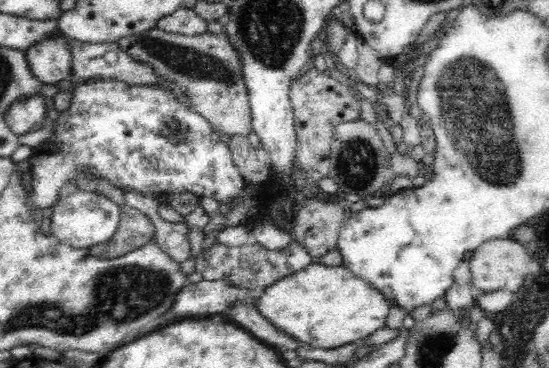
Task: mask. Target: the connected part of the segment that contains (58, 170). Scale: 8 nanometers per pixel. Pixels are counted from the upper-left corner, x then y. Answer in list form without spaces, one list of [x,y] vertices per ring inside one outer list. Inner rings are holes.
[[[97,77],[88,82],[77,81],[73,84],[73,88],[70,91],[72,93],[71,103],[69,108],[60,112],[59,119],[55,121],[55,133],[33,148],[33,156],[29,157],[29,164],[31,164],[29,170],[31,171],[32,182],[31,190],[25,193],[25,197],[28,200],[28,208],[31,208],[32,212],[37,210],[37,208],[44,209],[54,205],[59,198],[59,191],[62,190],[62,187],[68,182],[75,183],[79,175],[95,175],[101,177],[101,179],[109,179],[111,184],[119,187],[122,192],[125,189],[135,189],[145,195],[157,196],[157,194],[168,195],[177,191],[179,193],[181,191],[189,191],[195,193],[199,198],[213,196],[218,201],[219,206],[231,203],[243,188],[245,180],[241,173],[239,173],[239,169],[237,169],[236,158],[231,154],[228,144],[221,140],[221,136],[218,132],[215,132],[212,125],[203,116],[187,107],[185,103],[181,103],[179,98],[175,97],[175,93],[171,93],[169,89],[155,84],[131,84],[115,78],[102,79]]]

